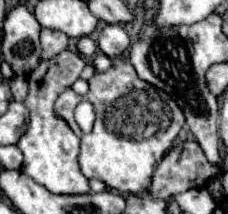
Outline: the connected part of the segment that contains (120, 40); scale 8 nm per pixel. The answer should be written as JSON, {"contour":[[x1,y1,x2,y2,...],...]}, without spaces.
{"contour":[[108,24,98,38,98,48,108,56,108,58,118,58,126,52,126,48,130,46,130,38,124,32,122,26,118,24]]}

